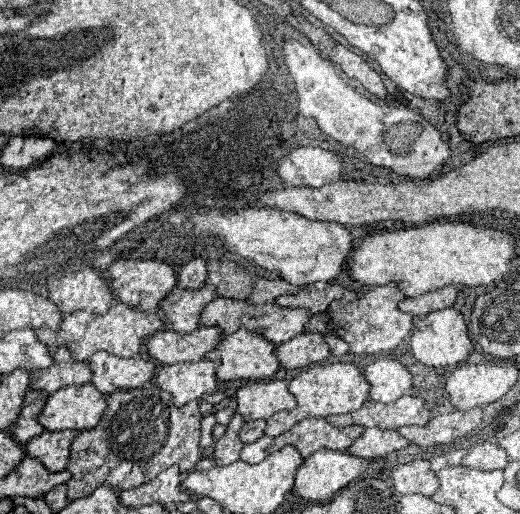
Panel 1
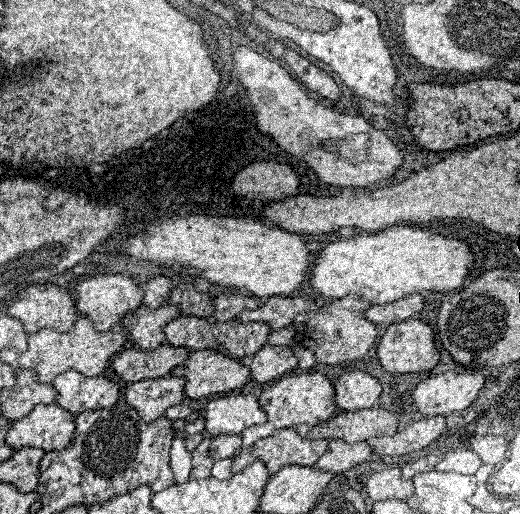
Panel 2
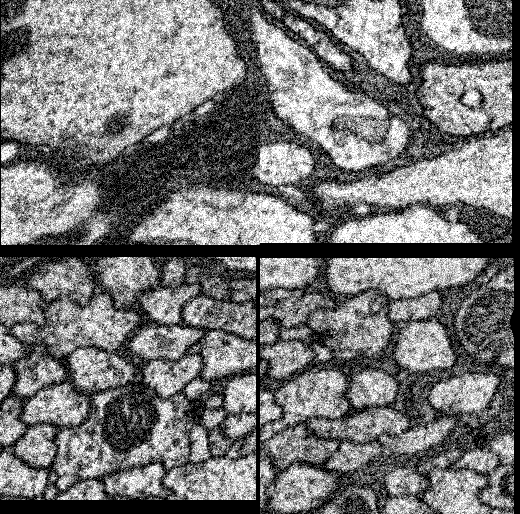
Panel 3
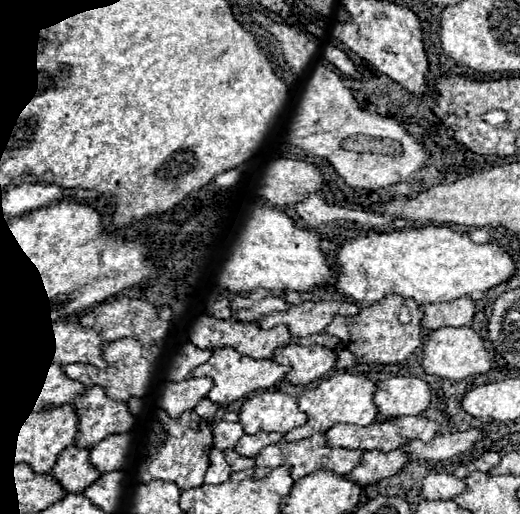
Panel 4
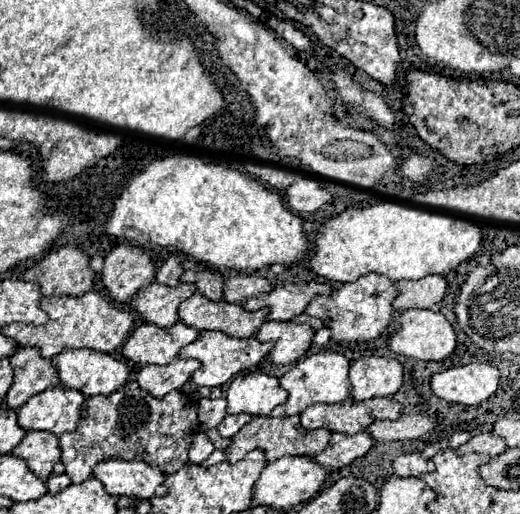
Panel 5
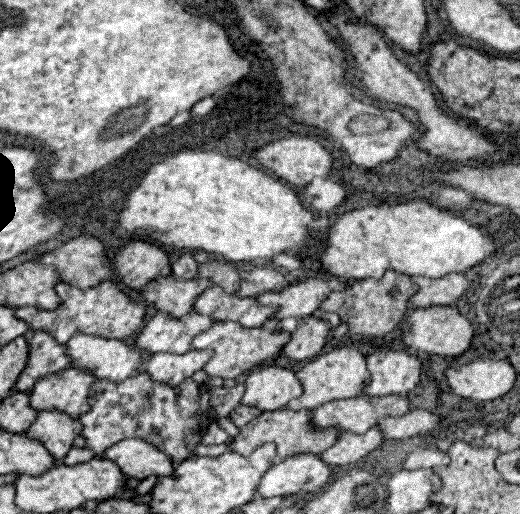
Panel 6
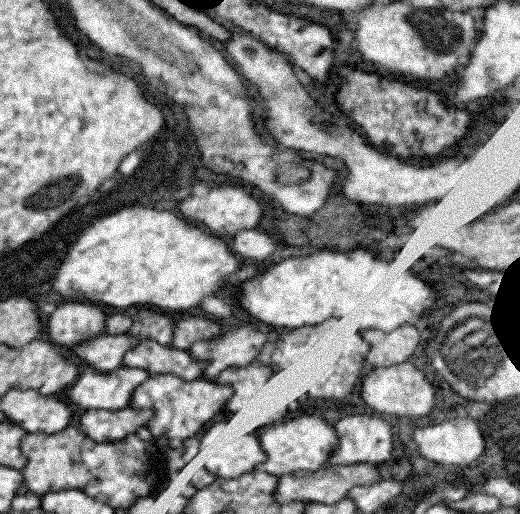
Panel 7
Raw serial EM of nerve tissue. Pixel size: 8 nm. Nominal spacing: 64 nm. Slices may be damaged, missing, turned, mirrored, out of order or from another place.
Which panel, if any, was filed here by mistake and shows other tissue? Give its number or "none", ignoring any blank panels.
none

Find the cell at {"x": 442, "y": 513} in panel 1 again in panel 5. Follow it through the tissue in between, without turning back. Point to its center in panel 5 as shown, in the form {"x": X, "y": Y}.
{"x": 400, "y": 499}

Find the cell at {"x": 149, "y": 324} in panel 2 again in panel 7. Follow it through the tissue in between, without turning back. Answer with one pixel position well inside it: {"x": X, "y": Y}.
{"x": 105, "y": 352}

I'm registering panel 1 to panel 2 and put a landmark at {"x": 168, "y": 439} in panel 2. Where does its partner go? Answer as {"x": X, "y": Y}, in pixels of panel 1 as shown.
{"x": 194, "y": 424}

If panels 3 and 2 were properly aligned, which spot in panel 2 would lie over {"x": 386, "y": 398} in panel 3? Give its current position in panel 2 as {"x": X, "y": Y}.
{"x": 366, "y": 401}

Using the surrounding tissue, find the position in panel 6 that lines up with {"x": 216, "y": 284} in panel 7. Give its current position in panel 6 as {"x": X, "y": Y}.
{"x": 280, "y": 237}

